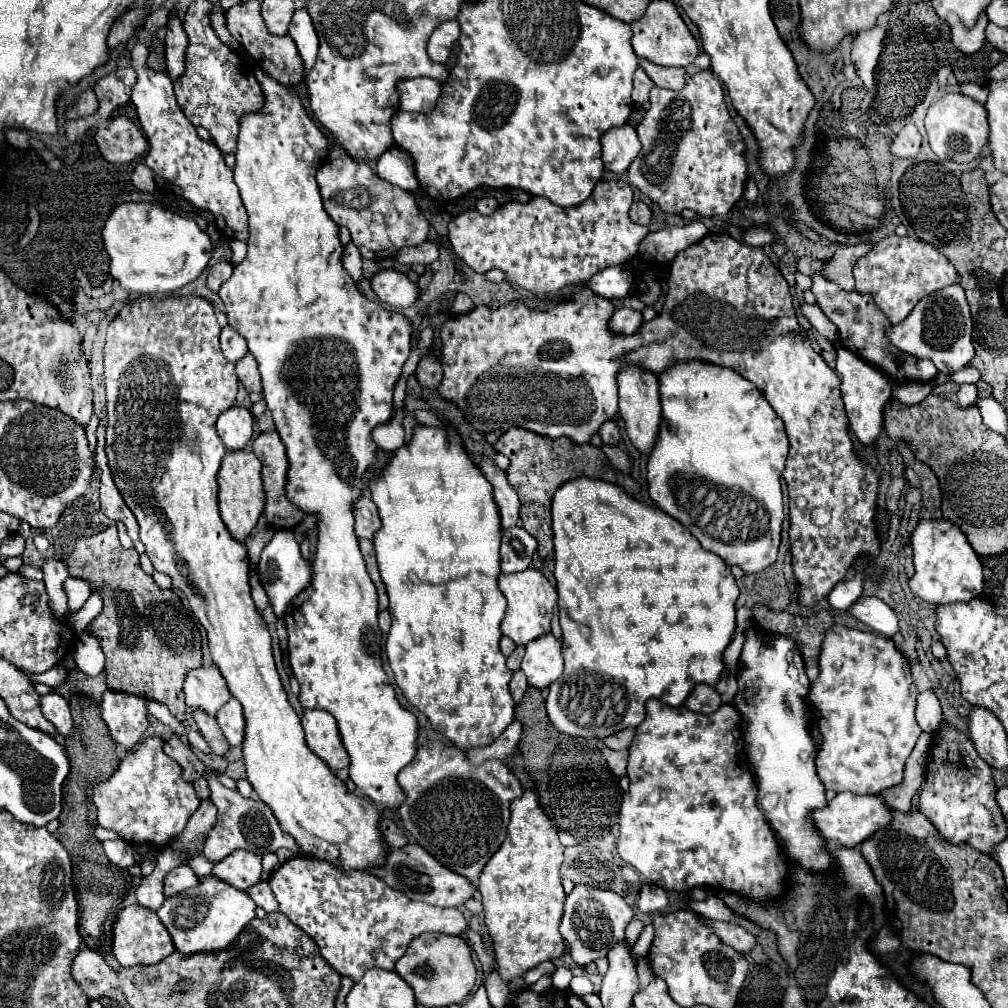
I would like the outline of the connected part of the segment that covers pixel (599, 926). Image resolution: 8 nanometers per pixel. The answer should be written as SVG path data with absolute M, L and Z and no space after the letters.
M576 884L574 890L568 894L564 904L564 916L560 924L560 934L568 942L570 956L576 964L590 964L610 952L618 944L618 940L624 938L624 928L632 920L634 912L624 902L624 898L610 890L592 888L586 884Z

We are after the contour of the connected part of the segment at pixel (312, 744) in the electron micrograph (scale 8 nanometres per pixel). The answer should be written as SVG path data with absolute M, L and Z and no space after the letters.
M304 710L302 728L306 732L308 748L322 758L332 772L348 766L346 750L336 728L336 720L324 710Z

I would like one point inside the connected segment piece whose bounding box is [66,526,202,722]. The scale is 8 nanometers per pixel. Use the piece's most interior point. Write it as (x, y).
(147, 653)

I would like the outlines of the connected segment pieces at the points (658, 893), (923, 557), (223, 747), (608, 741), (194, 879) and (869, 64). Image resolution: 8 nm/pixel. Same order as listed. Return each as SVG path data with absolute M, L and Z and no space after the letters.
M642 884L640 886L638 908L642 912L654 914L654 912L662 912L666 906L668 906L668 892L664 888L658 888L654 884Z
M922 520L912 532L910 544L916 568L916 574L910 578L910 590L914 596L940 606L950 602L968 602L982 594L984 578L980 558L954 524L946 520Z
M194 708L194 710L192 710L192 716L194 716L194 722L196 722L198 728L200 728L200 734L202 734L204 740L208 742L210 750L212 750L216 756L224 756L224 754L228 752L230 744L228 744L228 740L224 738L220 726L216 724L216 718L210 716L210 714L206 714L202 708Z
M626 728L622 732L612 734L610 738L604 738L604 744L612 750L626 750L626 748L630 748L632 738L634 738L634 728Z
M182 864L174 870L170 870L164 878L164 894L166 896L174 896L182 890L188 890L188 888L196 888L200 884L200 876L188 866L188 864Z
M874 26L870 30L862 30L854 36L852 42L852 64L856 66L858 76L870 76L864 86L874 84L874 68L878 64L878 56L882 52L882 40L884 40L884 28Z

